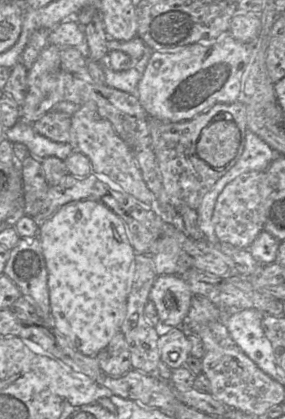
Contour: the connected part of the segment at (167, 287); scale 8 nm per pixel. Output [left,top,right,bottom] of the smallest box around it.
[149,275,193,327]

